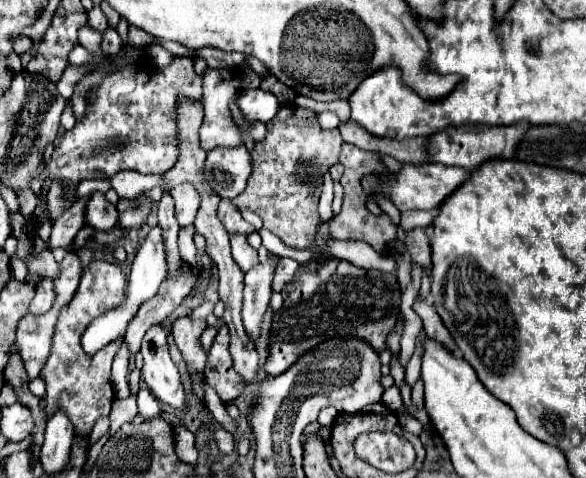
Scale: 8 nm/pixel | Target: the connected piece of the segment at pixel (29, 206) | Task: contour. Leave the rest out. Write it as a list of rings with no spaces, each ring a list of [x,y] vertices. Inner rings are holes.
[[[21,189],[16,192],[20,203],[20,211],[24,215],[32,215],[36,205],[37,197],[32,189]]]

